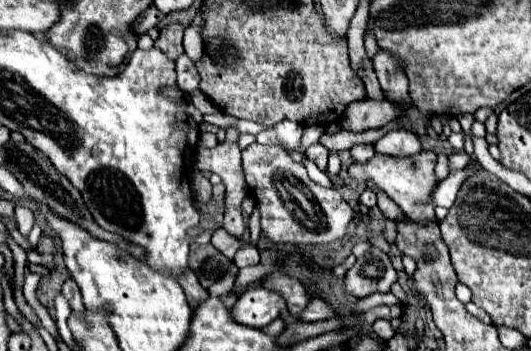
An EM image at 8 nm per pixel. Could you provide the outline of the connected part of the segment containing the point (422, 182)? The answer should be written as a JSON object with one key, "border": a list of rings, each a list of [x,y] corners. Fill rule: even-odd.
{"border":[[[419,152],[407,158],[391,158],[391,156],[387,158],[375,154],[375,158],[365,164],[351,164],[349,174],[361,182],[365,182],[365,178],[373,180],[409,218],[421,224],[425,218],[435,216],[435,204],[433,204],[433,190],[437,186],[435,164],[437,164],[435,152]]]}

